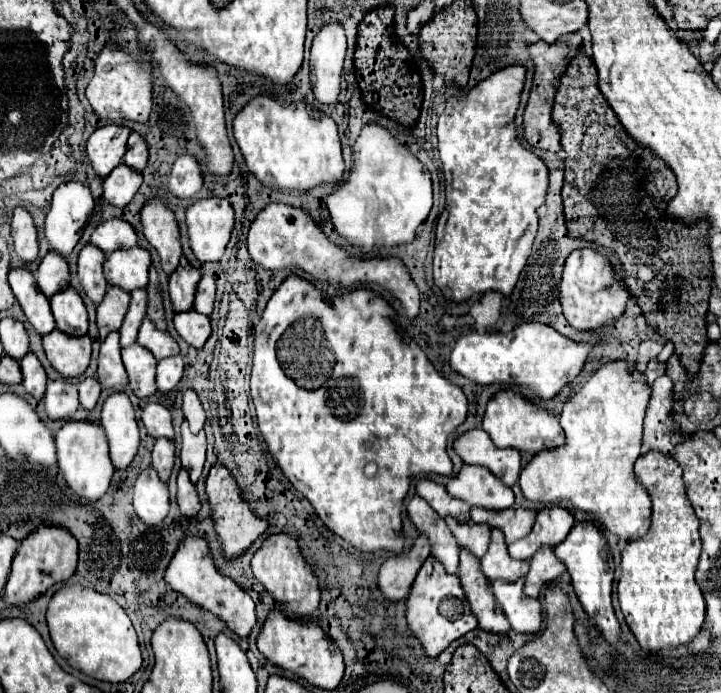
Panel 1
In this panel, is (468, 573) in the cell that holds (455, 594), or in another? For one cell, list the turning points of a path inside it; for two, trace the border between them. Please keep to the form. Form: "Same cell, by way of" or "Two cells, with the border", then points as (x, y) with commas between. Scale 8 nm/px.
Two cells, with the border (457, 574), (466, 602), (468, 602), (472, 614), (477, 618), (478, 628)

